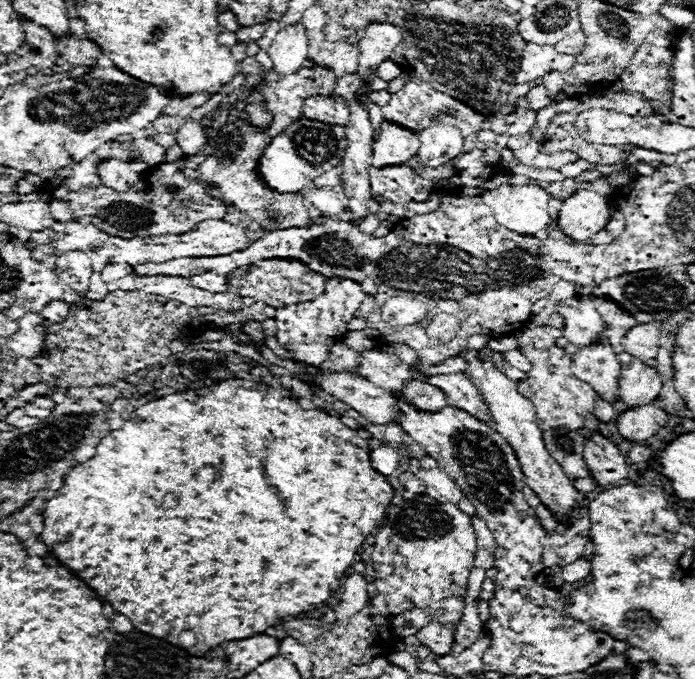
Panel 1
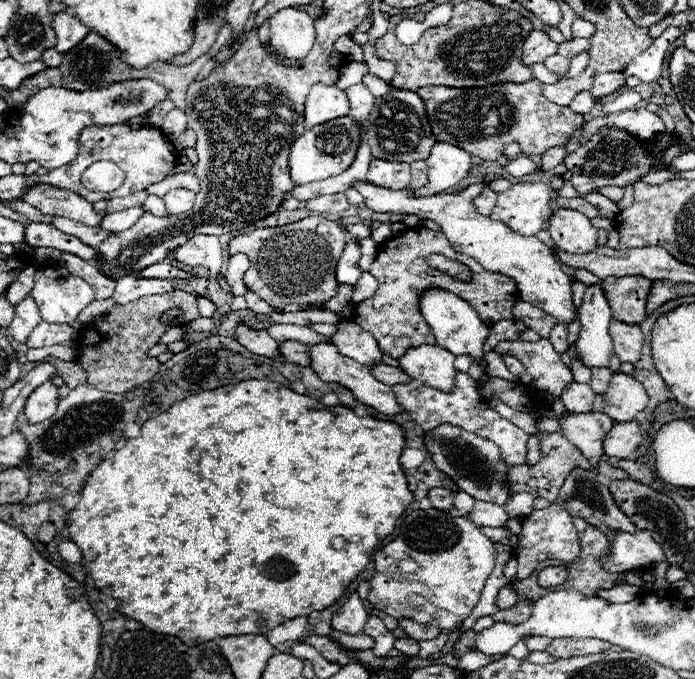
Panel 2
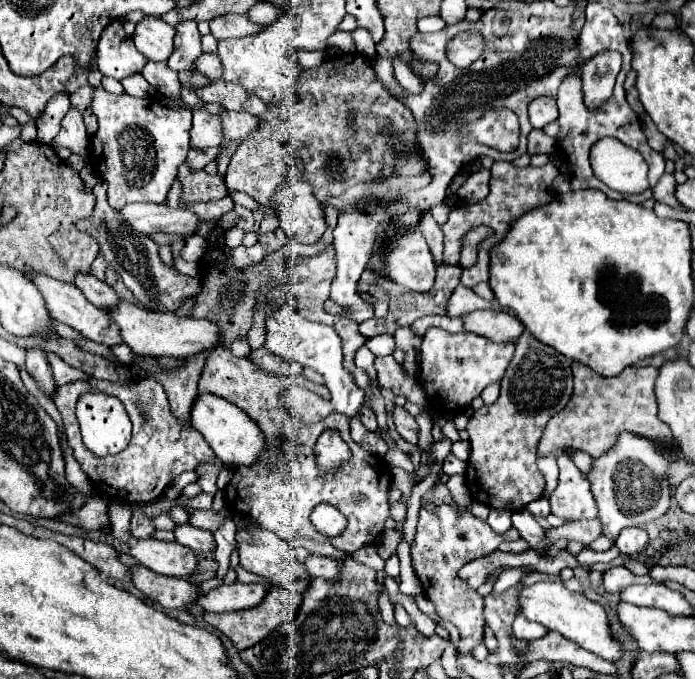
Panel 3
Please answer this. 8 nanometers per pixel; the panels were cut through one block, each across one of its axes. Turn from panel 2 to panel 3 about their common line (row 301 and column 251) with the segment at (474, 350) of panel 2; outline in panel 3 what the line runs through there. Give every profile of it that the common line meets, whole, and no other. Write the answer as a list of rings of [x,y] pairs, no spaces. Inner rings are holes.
[[[210,392],[198,394],[190,412],[192,426],[204,436],[204,440],[210,444],[214,454],[224,462],[224,464],[244,464],[250,466],[256,462],[260,452],[264,450],[264,436],[260,428],[250,420],[248,414],[244,414],[240,408],[236,408],[232,402],[224,398],[210,396]]]

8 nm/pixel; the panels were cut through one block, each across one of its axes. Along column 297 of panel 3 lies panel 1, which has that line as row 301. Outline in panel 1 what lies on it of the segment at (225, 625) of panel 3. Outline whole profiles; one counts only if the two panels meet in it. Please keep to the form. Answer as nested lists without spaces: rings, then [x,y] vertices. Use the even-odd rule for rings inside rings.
[[[596,296],[594,304],[596,304],[596,310],[600,312],[604,324],[608,326],[608,338],[610,338],[612,346],[622,350],[622,338],[626,336],[628,328],[638,324],[638,320],[634,316],[630,316],[628,312],[624,312],[618,304],[612,304],[612,300],[604,300],[604,296]]]

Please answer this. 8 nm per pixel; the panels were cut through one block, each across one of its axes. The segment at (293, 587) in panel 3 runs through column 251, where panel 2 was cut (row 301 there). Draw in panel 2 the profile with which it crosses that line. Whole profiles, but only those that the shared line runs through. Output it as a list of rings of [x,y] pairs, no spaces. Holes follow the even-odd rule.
[[[356,182],[352,188],[364,196],[364,204],[372,212],[414,214],[424,220],[434,220],[456,252],[472,256],[490,272],[510,276],[520,290],[520,300],[536,304],[540,310],[548,312],[550,316],[556,316],[556,320],[560,320],[562,324],[570,324],[572,318],[576,316],[576,308],[572,304],[570,278],[562,272],[562,266],[556,260],[556,256],[536,236],[520,236],[512,232],[506,224],[478,214],[472,200],[482,194],[484,186],[486,186],[484,182],[478,182],[464,188],[460,194],[432,194],[432,196],[410,196],[408,188],[390,190],[368,182]]]

